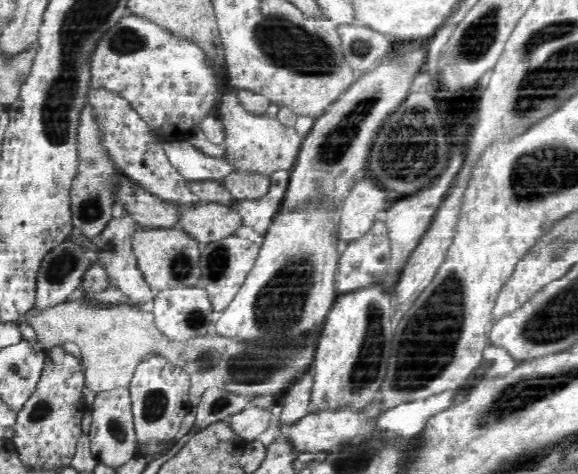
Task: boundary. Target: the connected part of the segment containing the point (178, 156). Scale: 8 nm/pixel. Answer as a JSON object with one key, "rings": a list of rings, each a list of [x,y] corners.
{"rings":[[[186,140],[166,143],[163,147],[168,161],[186,182],[222,181],[231,174],[231,167],[222,158],[211,158],[197,152]]]}

